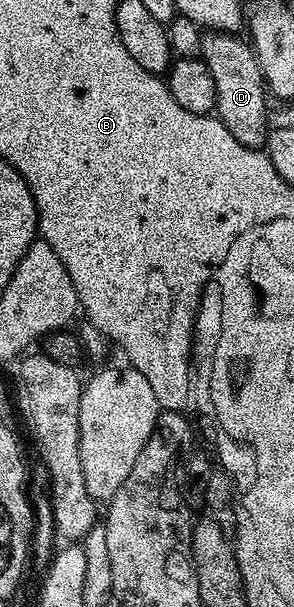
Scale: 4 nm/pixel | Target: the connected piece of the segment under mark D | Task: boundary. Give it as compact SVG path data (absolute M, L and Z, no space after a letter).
M207 31L203 33L201 59L207 65L215 84L215 107L219 121L229 127L229 133L245 147L263 149L267 143L269 126L269 90L263 79L263 68L255 50L242 36L234 33Z

